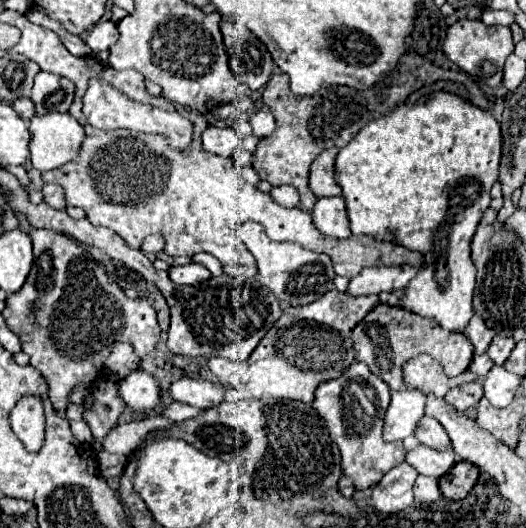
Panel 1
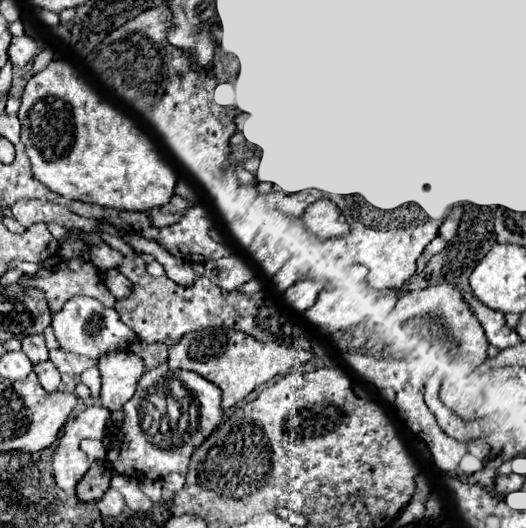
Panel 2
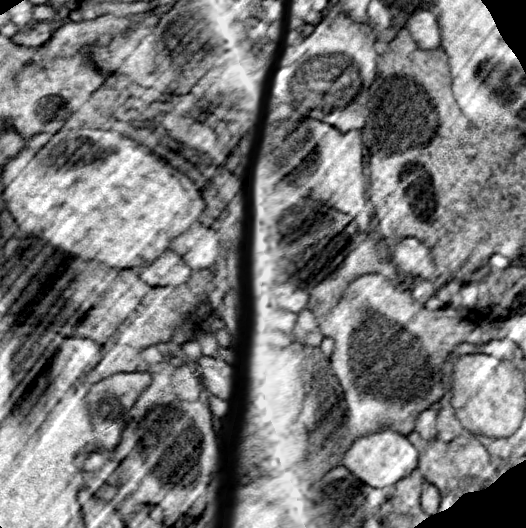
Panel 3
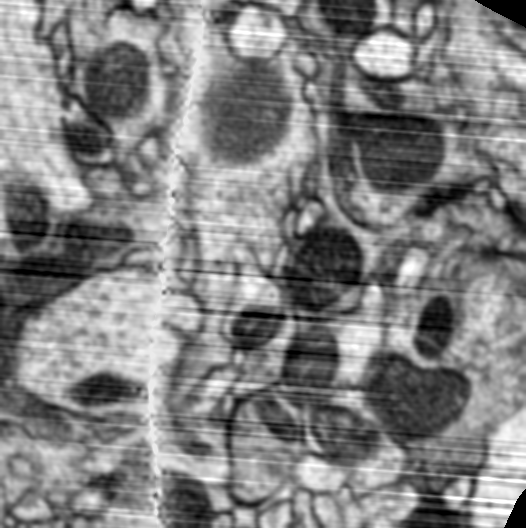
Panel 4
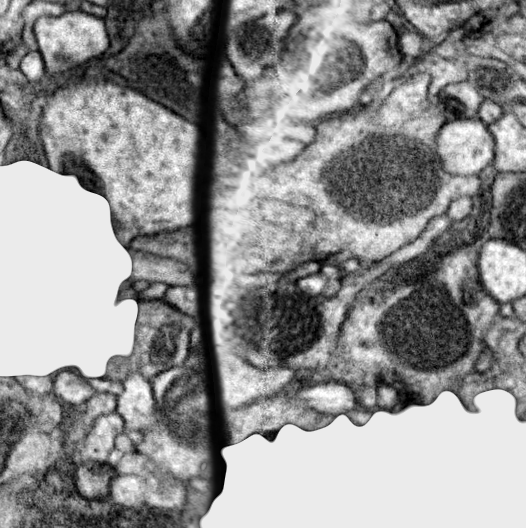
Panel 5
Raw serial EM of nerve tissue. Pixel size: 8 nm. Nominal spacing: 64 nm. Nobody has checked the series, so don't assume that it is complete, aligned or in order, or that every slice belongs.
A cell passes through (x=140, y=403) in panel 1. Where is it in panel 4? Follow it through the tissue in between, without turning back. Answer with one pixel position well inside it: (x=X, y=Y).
(x=432, y=231)

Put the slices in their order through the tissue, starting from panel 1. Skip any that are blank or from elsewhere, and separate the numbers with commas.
1, 4, 5, 3, 2

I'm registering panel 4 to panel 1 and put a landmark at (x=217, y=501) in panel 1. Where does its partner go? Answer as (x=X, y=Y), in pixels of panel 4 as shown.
(x=491, y=353)

